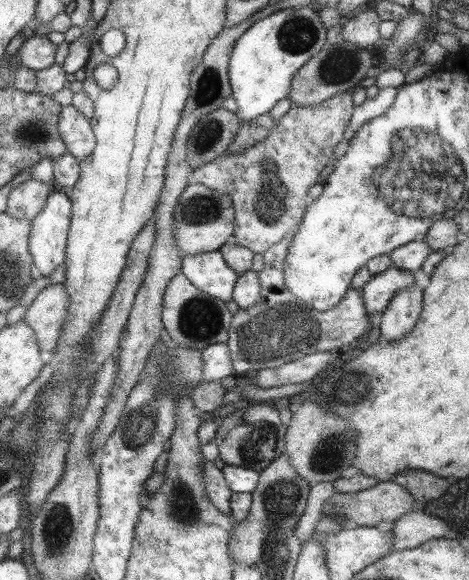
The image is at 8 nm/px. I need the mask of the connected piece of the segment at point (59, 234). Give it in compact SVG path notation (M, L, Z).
M54 187L44 207L30 221L30 233L28 233L28 252L32 258L35 267L36 276L46 277L50 275L56 266L64 262L66 256L66 239L68 238L68 229L70 226L71 201L62 192L61 189Z

